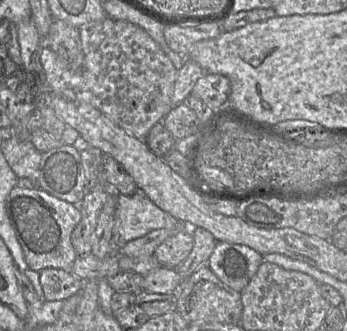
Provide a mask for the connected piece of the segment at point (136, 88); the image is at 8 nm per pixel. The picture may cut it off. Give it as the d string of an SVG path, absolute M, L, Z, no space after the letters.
M106 17L79 29L84 52L79 70L67 67L59 56L43 45L40 61L51 91L70 101L98 109L135 138L146 141L151 128L171 110L178 70L159 45L140 27Z

